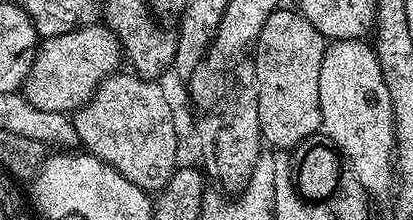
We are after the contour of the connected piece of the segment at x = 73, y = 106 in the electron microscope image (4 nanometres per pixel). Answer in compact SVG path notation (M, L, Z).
M97 21L82 24L71 33L46 36L38 44L21 93L41 111L73 113L88 103L104 78L118 72L120 63L123 52L113 31Z

